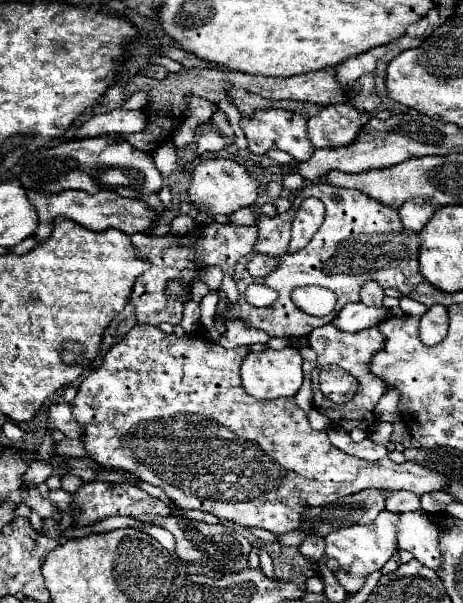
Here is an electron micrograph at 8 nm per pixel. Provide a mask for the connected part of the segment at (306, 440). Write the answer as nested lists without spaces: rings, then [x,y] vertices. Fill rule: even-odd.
[[[135,324],[129,334],[115,344],[103,358],[103,366],[97,370],[91,370],[89,376],[81,382],[79,386],[79,394],[73,400],[73,416],[79,424],[83,424],[85,432],[83,432],[83,440],[87,444],[87,454],[91,460],[95,460],[97,464],[101,464],[103,468],[113,468],[113,470],[125,470],[135,474],[137,478],[159,486],[179,508],[183,510],[203,510],[209,512],[221,520],[231,520],[239,526],[257,526],[257,528],[265,528],[273,534],[285,534],[291,532],[295,528],[301,526],[301,514],[305,508],[313,508],[313,506],[327,506],[331,502],[335,502],[337,498],[361,492],[365,488],[383,488],[383,490],[409,490],[415,492],[419,496],[423,494],[431,494],[431,492],[441,492],[447,488],[447,480],[443,474],[429,470],[425,466],[419,466],[415,462],[403,462],[403,464],[395,464],[389,458],[377,460],[377,462],[367,462],[355,456],[349,456],[345,452],[341,452],[339,448],[335,448],[329,438],[327,432],[319,432],[313,430],[309,426],[307,414],[295,404],[295,398],[275,398],[275,400],[257,400],[253,396],[249,396],[243,386],[241,386],[241,364],[245,360],[245,356],[249,354],[247,346],[239,346],[233,350],[227,350],[215,342],[203,340],[203,338],[195,338],[195,336],[183,336],[177,338],[175,334],[167,336],[163,334],[159,328],[149,326],[149,324]]]

